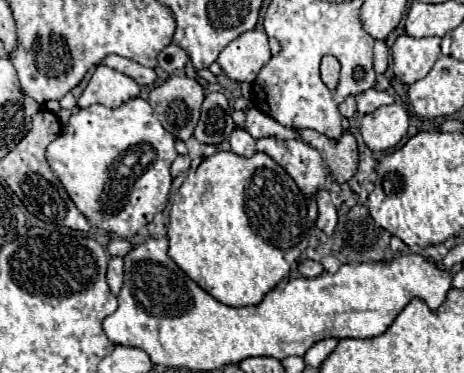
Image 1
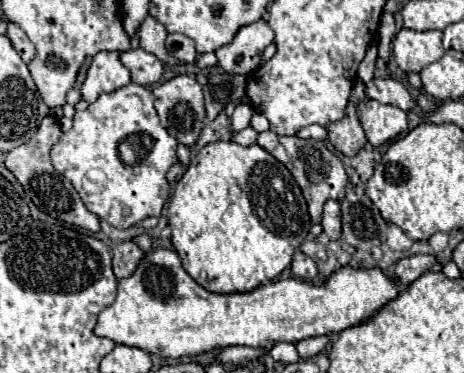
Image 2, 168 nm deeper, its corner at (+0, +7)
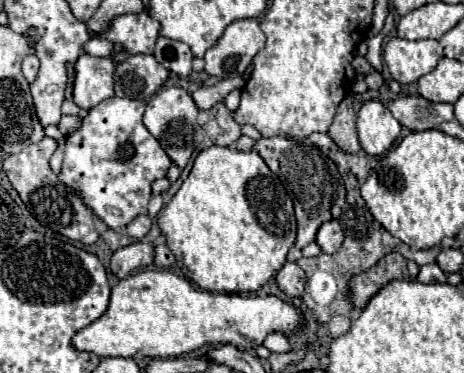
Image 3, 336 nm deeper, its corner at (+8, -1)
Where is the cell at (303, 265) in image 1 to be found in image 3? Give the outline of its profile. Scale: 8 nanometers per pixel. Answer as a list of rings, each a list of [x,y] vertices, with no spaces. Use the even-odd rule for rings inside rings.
[[[286,262],[276,274],[276,284],[286,296],[300,298],[306,288],[306,274],[296,262]]]

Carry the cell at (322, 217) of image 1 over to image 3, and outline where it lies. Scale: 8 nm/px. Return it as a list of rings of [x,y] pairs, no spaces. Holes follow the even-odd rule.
[[[338,220],[322,224],[320,230],[318,230],[318,234],[316,234],[316,242],[322,248],[322,252],[326,252],[326,254],[338,252],[340,246],[342,246],[342,242],[344,242],[344,232],[342,232]]]

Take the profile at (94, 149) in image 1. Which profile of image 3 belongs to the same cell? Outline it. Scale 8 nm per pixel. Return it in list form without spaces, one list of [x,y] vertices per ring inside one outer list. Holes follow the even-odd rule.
[[[114,96],[94,106],[82,120],[80,130],[66,138],[60,180],[74,188],[94,216],[114,230],[124,228],[140,214],[148,214],[150,186],[156,178],[164,178],[172,164],[158,140],[142,124],[142,114],[144,104],[140,100]]]

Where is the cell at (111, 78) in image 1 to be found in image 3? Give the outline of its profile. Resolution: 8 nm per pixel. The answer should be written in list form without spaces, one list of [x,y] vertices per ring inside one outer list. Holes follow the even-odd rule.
[[[82,54],[76,60],[74,102],[80,108],[94,108],[102,100],[114,96],[114,62],[108,58],[92,58]]]

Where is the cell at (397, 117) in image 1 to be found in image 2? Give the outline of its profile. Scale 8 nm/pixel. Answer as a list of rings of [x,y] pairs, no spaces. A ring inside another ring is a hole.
[[[368,98],[358,104],[358,116],[372,146],[380,146],[396,138],[408,126],[408,116],[404,110]]]

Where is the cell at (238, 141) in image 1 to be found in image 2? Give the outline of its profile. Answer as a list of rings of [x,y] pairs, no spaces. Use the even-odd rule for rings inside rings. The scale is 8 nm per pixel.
[[[244,128],[242,132],[238,132],[238,134],[234,134],[234,142],[236,144],[240,144],[240,146],[252,146],[252,144],[256,144],[256,138],[258,138],[258,132],[254,130],[254,128]]]

